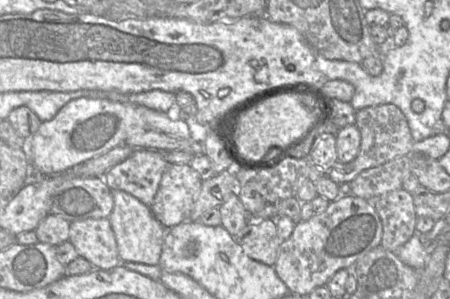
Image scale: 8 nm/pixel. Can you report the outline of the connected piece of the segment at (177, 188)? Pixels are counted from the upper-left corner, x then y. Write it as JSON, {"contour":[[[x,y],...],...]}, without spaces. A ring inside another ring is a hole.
{"contour":[[[170,164],[164,171],[150,210],[169,229],[189,220],[202,179],[189,164]]]}

